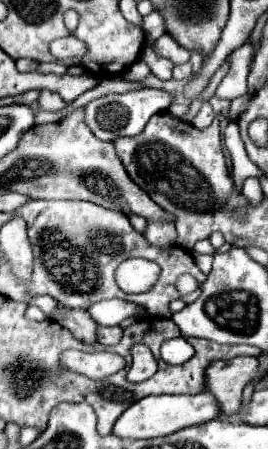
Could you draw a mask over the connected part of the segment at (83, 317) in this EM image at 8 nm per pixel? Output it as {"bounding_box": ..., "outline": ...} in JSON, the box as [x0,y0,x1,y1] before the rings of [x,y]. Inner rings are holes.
{"bounding_box":[54,308,98,344],"outline":[[[70,308],[62,318],[54,318],[56,322],[60,322],[64,328],[68,328],[78,340],[84,340],[86,344],[96,344],[96,328],[98,324],[90,318],[90,314],[86,310],[76,310]]]}

